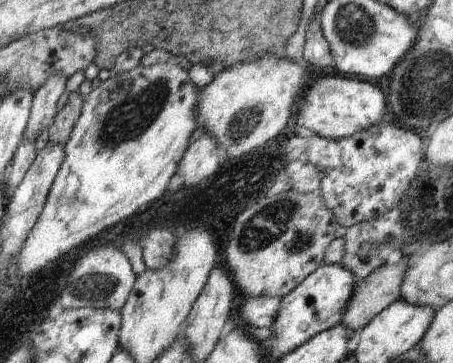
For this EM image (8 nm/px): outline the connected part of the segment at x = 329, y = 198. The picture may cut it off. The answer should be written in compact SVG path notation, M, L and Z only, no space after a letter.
M388 118L346 138L290 136L284 141L282 158L286 164L302 162L319 170L319 193L339 225L351 227L396 209L418 172L418 164L424 160L424 136L418 134L418 138L408 128L400 130L400 126L392 126L392 122L386 120Z

